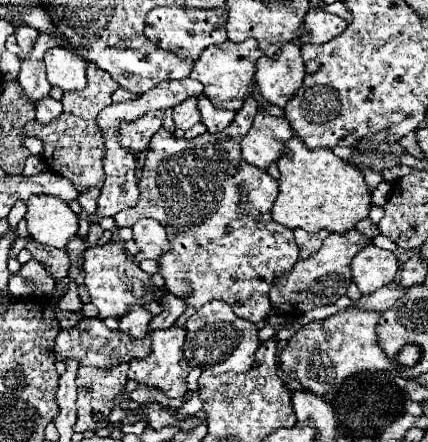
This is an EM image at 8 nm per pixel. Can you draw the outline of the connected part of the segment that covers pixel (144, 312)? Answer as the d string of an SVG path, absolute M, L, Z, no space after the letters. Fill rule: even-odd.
M134 305L132 311L120 319L120 329L130 333L136 339L144 339L148 333L150 319L152 319L152 313L148 309L144 309L142 305Z

